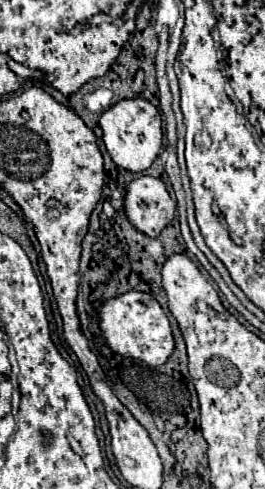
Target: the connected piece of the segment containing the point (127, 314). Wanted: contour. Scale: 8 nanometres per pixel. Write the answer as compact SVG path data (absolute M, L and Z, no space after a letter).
M128 291L124 295L118 295L110 301L106 301L100 307L98 315L100 315L100 329L112 351L116 351L124 357L140 359L140 361L148 363L150 367L164 365L168 361L168 357L172 355L174 337L170 331L170 323L168 323L166 313L162 311L160 303L152 295L140 293L140 291Z

